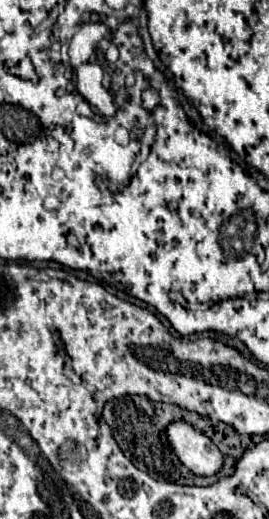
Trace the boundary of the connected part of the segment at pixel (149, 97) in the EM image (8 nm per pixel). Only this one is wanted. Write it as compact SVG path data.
M147 86L147 88L143 90L141 98L143 98L143 106L145 106L145 108L155 108L155 106L159 104L159 92L157 92L153 86Z

